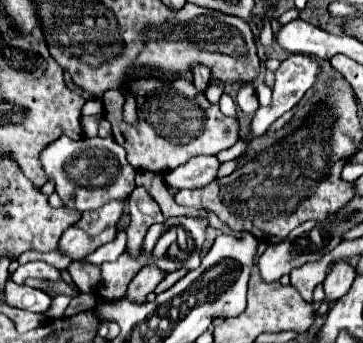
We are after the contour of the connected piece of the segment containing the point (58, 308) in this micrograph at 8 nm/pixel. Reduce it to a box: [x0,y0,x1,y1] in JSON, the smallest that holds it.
[46,295,71,320]

